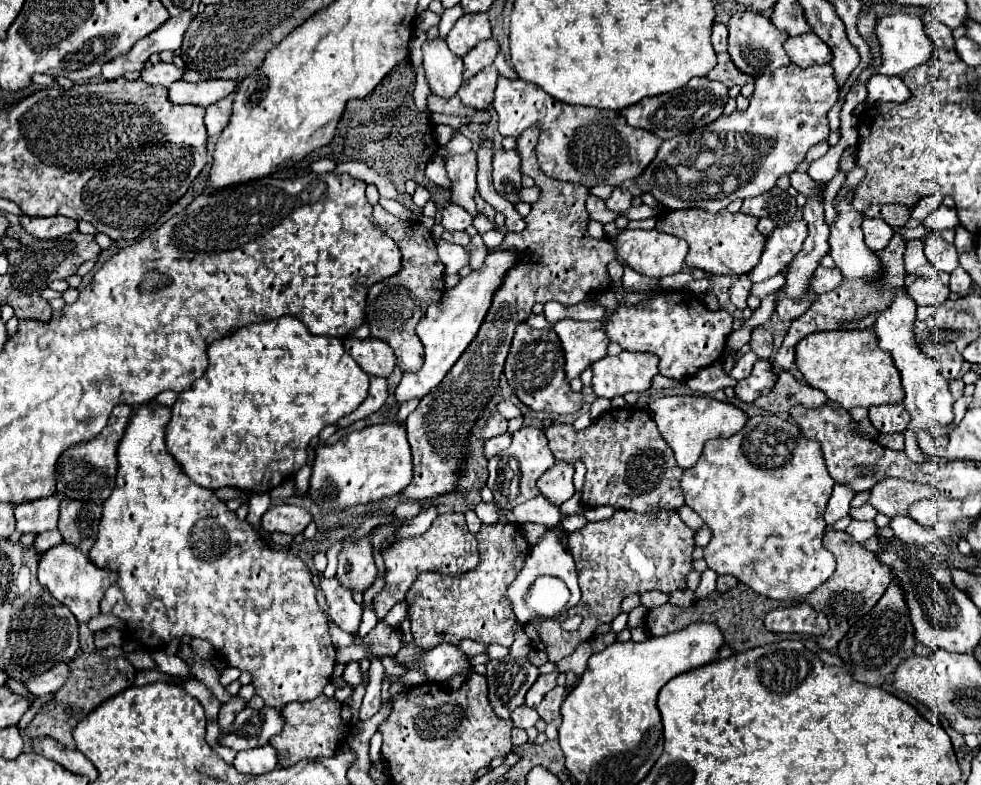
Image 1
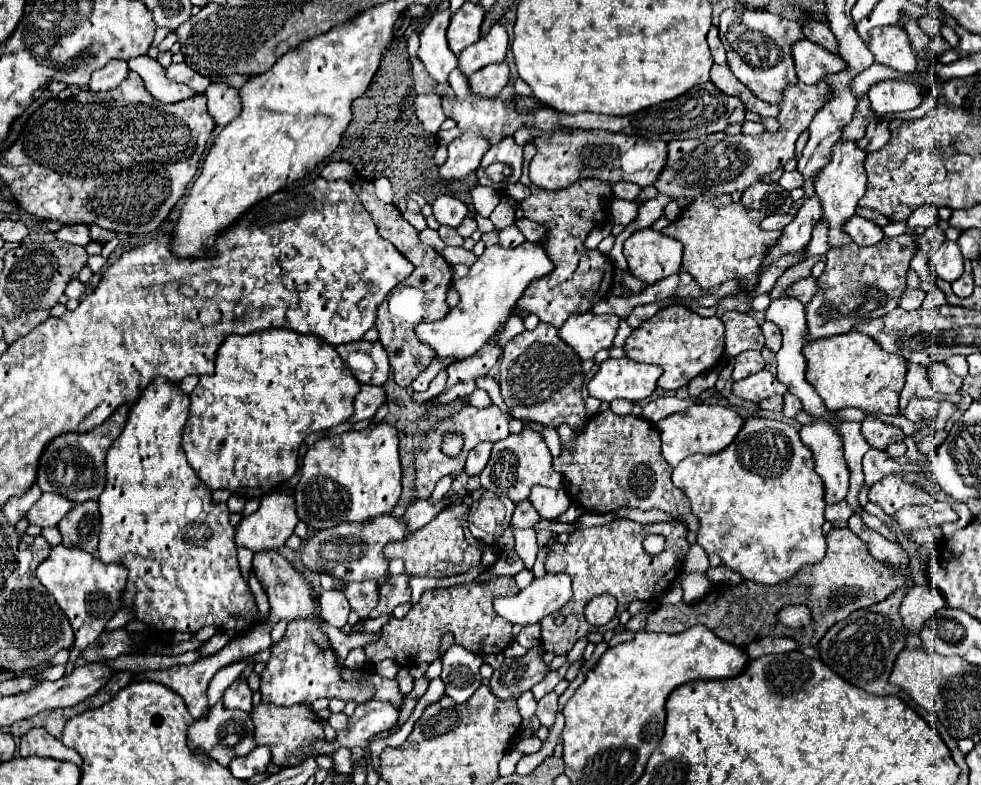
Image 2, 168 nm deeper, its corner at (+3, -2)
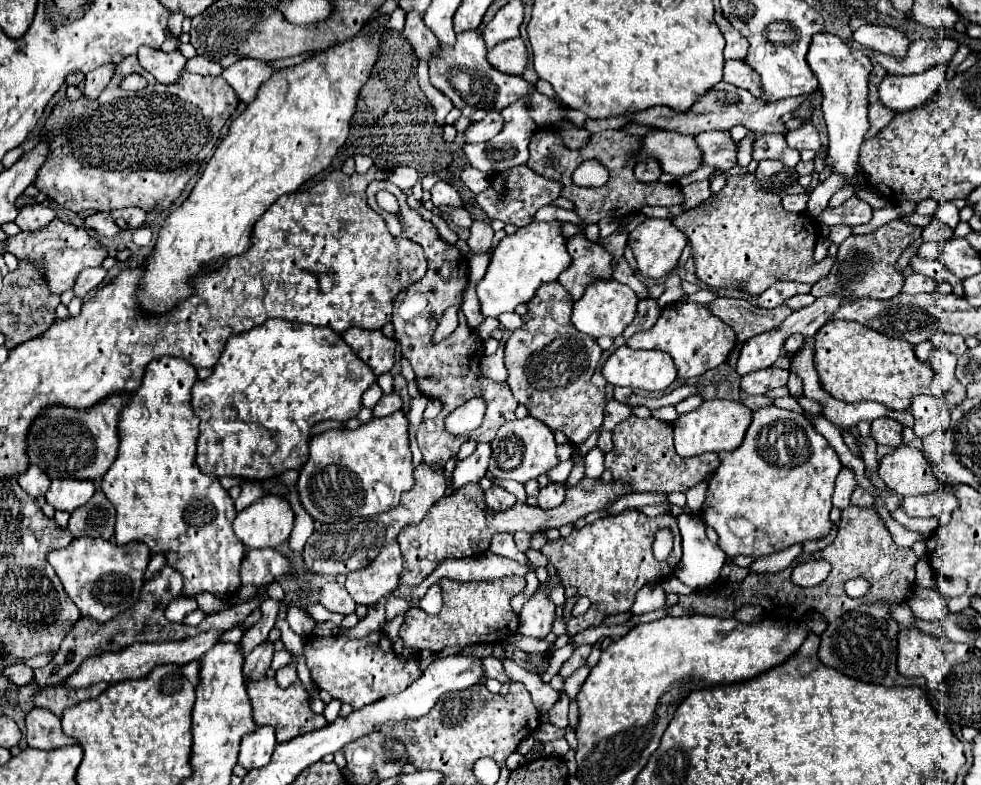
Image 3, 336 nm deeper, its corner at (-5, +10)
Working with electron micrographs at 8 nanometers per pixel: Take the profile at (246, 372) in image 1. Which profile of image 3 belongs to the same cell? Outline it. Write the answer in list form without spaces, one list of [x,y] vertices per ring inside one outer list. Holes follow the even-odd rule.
[[[271,318],[269,322],[263,322],[261,326],[255,326],[253,330],[245,332],[245,334],[237,334],[231,336],[217,366],[213,368],[213,374],[205,380],[195,382],[193,390],[191,390],[191,406],[195,416],[199,418],[199,440],[197,440],[197,464],[201,468],[201,472],[213,474],[213,476],[235,476],[235,478],[247,478],[247,480],[267,480],[267,478],[275,478],[281,476],[287,470],[299,470],[307,458],[309,458],[309,438],[311,438],[311,428],[317,422],[323,420],[337,420],[337,422],[347,422],[349,418],[355,418],[361,410],[361,396],[363,392],[375,384],[375,374],[369,370],[369,366],[365,362],[361,362],[361,358],[357,358],[357,354],[353,354],[353,350],[345,344],[345,340],[341,338],[341,334],[325,328],[325,326],[309,326],[309,324],[295,324],[295,322],[285,322],[281,318]]]

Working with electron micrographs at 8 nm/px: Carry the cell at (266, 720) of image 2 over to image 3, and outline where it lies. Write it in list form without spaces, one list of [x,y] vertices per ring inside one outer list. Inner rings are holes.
[[[261,678],[261,682],[247,682],[247,692],[253,706],[253,720],[257,726],[273,726],[277,732],[277,742],[293,740],[295,736],[319,730],[327,724],[323,714],[315,714],[309,708],[309,696],[303,684],[297,680],[289,688],[277,688],[275,678]]]

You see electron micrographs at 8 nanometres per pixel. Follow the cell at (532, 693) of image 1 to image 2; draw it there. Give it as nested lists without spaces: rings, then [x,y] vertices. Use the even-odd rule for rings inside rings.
[[[561,668],[559,672],[557,670],[551,670],[537,686],[533,686],[533,696],[535,696],[535,700],[541,700],[547,692],[551,692],[555,686],[557,686],[557,682],[563,678],[563,672],[565,672],[565,668]]]

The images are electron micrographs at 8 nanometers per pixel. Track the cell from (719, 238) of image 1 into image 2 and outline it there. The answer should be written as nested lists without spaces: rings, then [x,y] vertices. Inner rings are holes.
[[[731,196],[699,198],[685,206],[681,216],[661,232],[683,244],[683,268],[703,290],[721,286],[729,278],[745,278],[749,284],[755,284],[759,278],[759,266],[767,256],[767,246],[781,234],[761,230],[759,222],[763,218],[765,214],[747,210],[741,202],[731,202]]]

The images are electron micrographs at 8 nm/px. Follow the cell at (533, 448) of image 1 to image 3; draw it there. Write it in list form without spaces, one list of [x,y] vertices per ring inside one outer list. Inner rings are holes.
[[[527,416],[523,420],[511,420],[511,422],[503,424],[499,428],[495,440],[491,442],[491,448],[493,448],[493,454],[489,460],[489,472],[493,472],[497,478],[515,480],[521,484],[555,468],[559,462],[557,444],[553,440],[551,428],[533,416]]]

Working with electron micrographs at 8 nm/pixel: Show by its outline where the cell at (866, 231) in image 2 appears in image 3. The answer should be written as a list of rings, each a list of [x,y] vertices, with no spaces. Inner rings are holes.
[[[853,196],[853,198],[845,200],[837,208],[825,208],[817,216],[817,220],[821,224],[827,224],[827,226],[835,226],[835,224],[855,226],[855,224],[867,224],[871,220],[871,214],[873,214],[873,208],[867,202]]]

